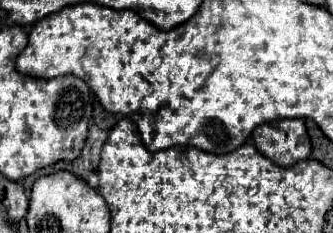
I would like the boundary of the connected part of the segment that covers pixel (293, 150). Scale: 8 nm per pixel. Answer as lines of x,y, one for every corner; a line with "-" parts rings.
303,119
263,123
255,129
253,143
265,157
283,167
311,157
311,143

